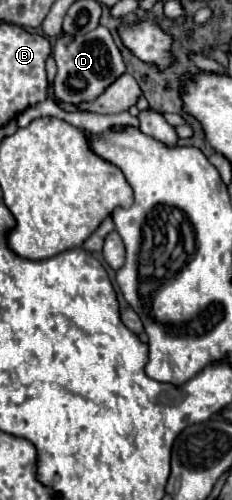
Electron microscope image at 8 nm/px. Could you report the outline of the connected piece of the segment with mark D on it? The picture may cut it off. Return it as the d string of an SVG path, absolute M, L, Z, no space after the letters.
M103 25L85 35L61 35L53 47L53 57L57 61L57 75L53 81L55 95L65 103L93 101L105 91L105 87L109 87L119 75L125 73L123 57L109 29Z

